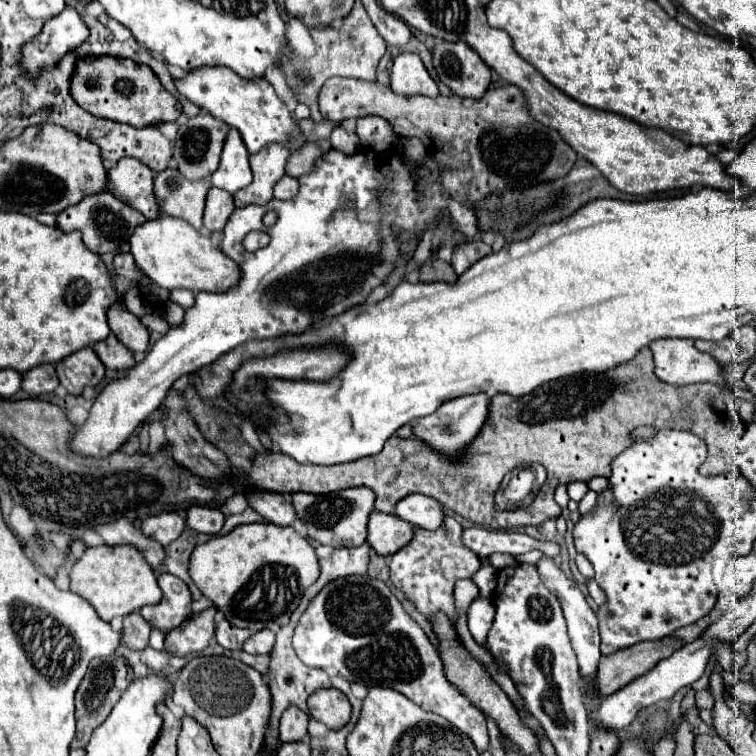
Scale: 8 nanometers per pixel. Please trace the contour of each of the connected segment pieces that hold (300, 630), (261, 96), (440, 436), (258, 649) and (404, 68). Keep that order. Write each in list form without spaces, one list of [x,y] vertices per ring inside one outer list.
[[[353,575],[325,585],[299,619],[293,635],[293,649],[309,667],[333,667],[347,681],[365,683],[367,687],[391,687],[403,693],[419,707],[425,707],[425,711],[443,715],[467,733],[479,751],[487,749],[489,737],[485,717],[445,681],[439,653],[383,581]]]
[[[201,67],[191,71],[185,79],[177,79],[177,89],[181,95],[185,95],[201,109],[205,107],[205,111],[211,113],[213,117],[219,117],[227,125],[235,127],[241,133],[245,147],[251,155],[259,153],[269,143],[277,143],[291,151],[299,147],[297,137],[303,137],[299,121],[275,95],[275,89],[263,79],[247,81],[225,67]]]
[[[479,393],[479,395],[457,397],[457,399],[441,405],[437,409],[437,413],[431,413],[431,415],[419,419],[417,423],[413,423],[413,431],[415,431],[417,439],[427,441],[427,445],[431,445],[433,449],[447,453],[447,455],[455,455],[475,439],[475,435],[479,433],[479,429],[483,427],[485,419],[487,419],[487,407],[489,407],[487,395]]]
[[[263,629],[261,633],[255,633],[245,641],[243,649],[247,653],[259,653],[259,655],[269,655],[275,645],[275,633],[271,629]]]
[[[401,53],[395,57],[391,67],[391,89],[397,95],[439,95],[437,83],[415,53]]]

